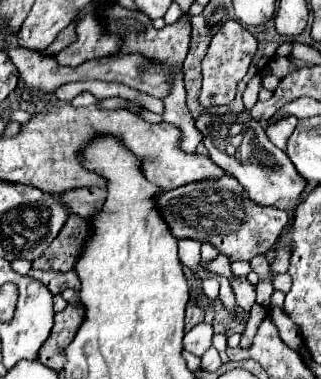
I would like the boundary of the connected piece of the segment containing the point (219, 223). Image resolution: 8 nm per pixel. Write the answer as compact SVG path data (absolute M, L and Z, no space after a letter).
M229 175L157 193L155 203L175 239L197 239L199 243L209 243L221 255L229 257L229 261L251 261L265 253L289 223L287 211L251 203L245 197L241 183Z

